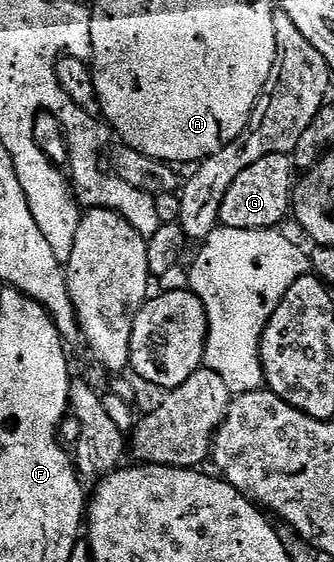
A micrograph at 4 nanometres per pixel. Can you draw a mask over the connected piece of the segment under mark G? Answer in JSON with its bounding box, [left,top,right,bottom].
[219,154,294,230]

